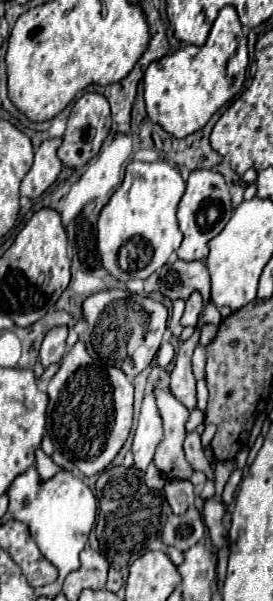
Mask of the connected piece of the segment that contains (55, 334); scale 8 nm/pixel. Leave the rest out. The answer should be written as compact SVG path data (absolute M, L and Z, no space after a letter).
M56 327L46 333L40 349L40 361L44 367L48 367L50 363L58 363L64 357L66 337L68 337L68 327Z

